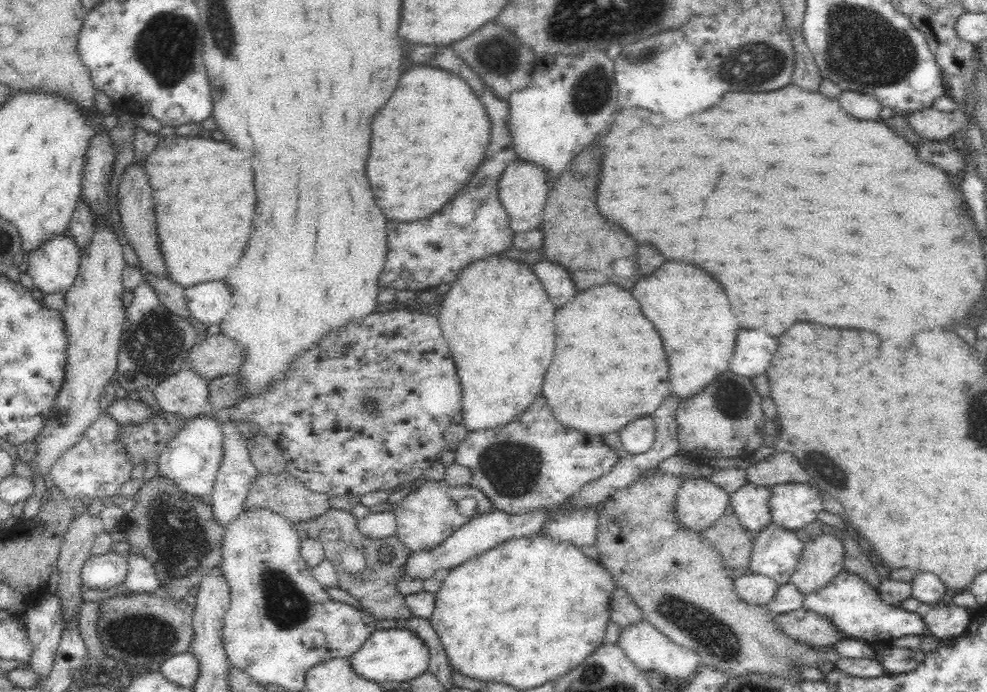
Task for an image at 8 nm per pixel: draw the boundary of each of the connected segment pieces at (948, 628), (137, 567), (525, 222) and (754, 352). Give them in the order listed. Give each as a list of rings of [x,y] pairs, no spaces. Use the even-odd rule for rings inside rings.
[[[913,597],[900,602],[900,607],[911,613],[916,613],[922,617],[928,635],[937,639],[952,639],[960,636],[970,622],[970,614],[967,608],[950,603],[946,607],[938,605],[924,604]]]
[[[131,553],[126,562],[128,570],[120,584],[126,591],[152,593],[161,586],[152,562],[144,555]]]
[[[514,159],[502,173],[498,180],[498,199],[506,211],[510,232],[525,233],[540,226],[543,219],[543,210],[546,198],[552,184],[546,181],[546,173],[542,169],[522,159]]]
[[[742,330],[730,359],[729,370],[746,378],[764,374],[776,352],[778,342],[764,330]]]

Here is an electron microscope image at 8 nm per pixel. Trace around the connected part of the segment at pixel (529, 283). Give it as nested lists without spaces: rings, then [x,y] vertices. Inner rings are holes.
[[[500,254],[473,262],[451,282],[450,290],[442,296],[436,317],[456,365],[466,430],[472,432],[506,426],[516,416],[525,413],[543,394],[546,368],[554,356],[554,312],[556,306],[550,302],[544,285],[532,273],[530,265],[506,259]]]

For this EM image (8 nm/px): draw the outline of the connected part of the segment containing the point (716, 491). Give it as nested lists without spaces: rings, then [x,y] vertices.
[[[707,472],[684,478],[677,493],[675,518],[688,533],[701,534],[724,516],[730,495],[715,486]]]

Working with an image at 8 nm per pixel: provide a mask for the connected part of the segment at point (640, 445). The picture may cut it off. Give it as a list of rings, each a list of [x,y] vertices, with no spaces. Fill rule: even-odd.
[[[643,415],[620,430],[622,446],[630,455],[642,455],[652,449],[657,426],[652,415]]]

